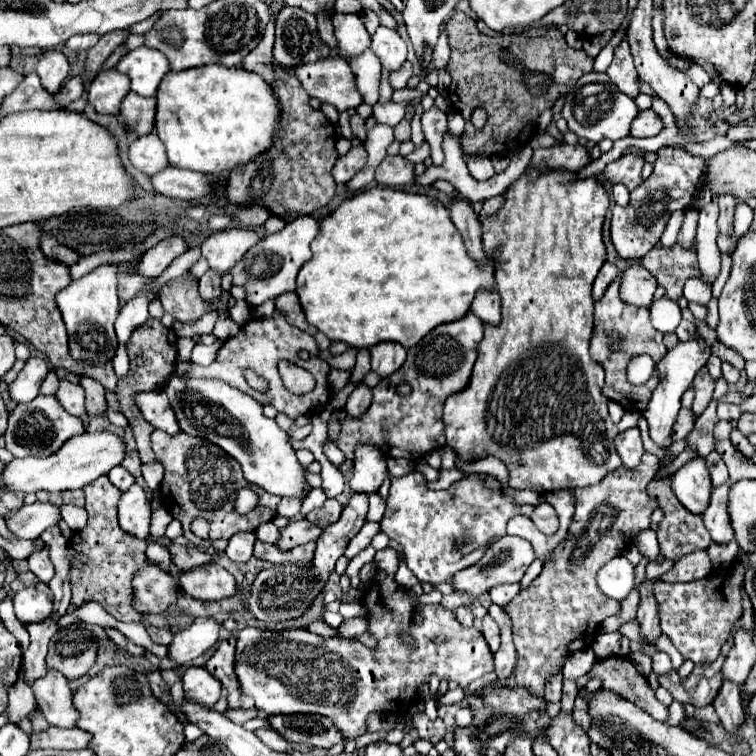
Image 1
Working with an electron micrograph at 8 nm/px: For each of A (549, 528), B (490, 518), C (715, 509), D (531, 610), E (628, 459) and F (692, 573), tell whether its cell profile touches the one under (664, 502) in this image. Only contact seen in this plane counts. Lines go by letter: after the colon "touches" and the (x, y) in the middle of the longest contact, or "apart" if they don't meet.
A: apart
B: apart
C: touches (706, 528)
D: touches (648, 495)
E: apart
F: touches (690, 552)

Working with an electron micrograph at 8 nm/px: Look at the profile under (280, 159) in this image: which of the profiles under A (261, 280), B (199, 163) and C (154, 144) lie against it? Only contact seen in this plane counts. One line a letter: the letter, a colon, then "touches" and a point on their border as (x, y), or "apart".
A: touches (298, 217)
B: touches (276, 133)
C: apart

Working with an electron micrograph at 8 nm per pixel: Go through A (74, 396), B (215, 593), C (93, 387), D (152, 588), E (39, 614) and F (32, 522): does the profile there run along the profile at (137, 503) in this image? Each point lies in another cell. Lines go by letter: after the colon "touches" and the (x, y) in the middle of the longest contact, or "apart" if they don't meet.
A: apart
B: apart
C: apart
D: apart
E: apart
F: apart

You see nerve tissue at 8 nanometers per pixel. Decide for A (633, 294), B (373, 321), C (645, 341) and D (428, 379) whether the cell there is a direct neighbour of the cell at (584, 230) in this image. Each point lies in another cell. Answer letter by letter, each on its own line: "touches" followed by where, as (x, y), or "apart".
A: apart
B: touches (492, 271)
C: touches (593, 358)
D: touches (462, 387)

